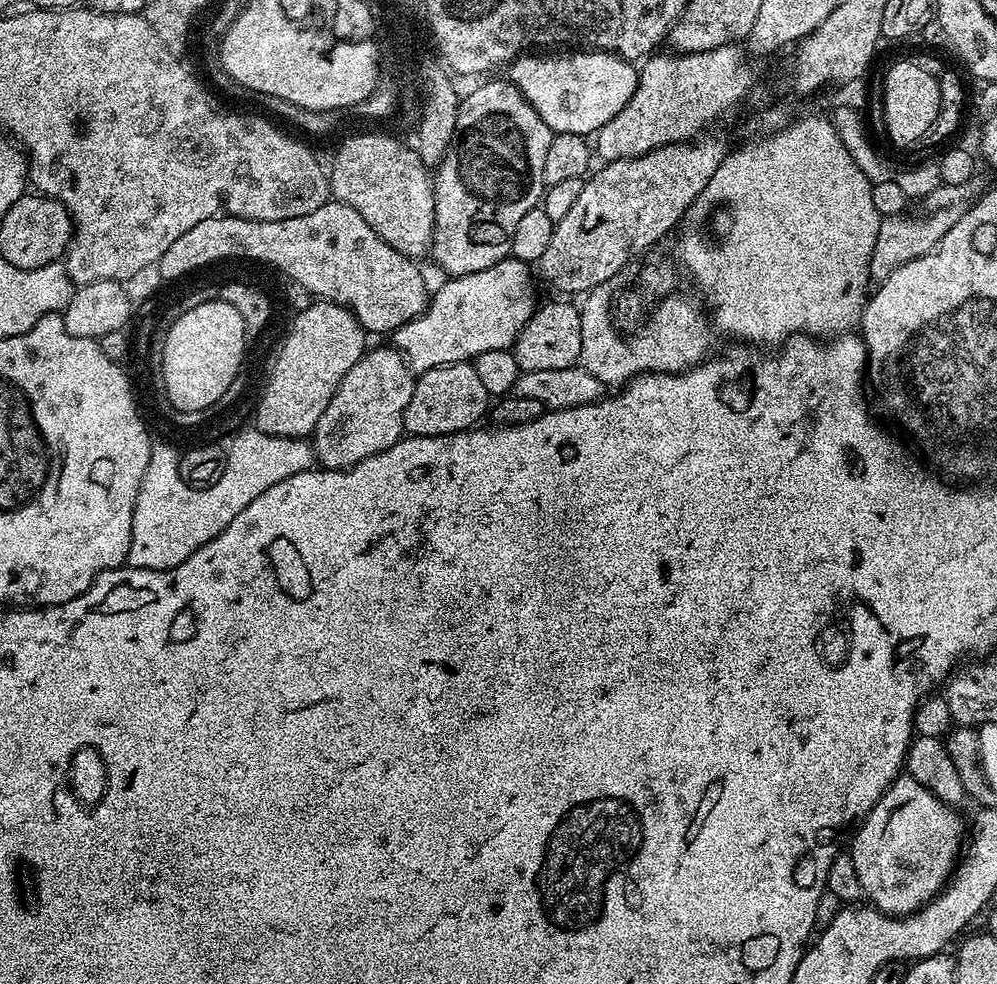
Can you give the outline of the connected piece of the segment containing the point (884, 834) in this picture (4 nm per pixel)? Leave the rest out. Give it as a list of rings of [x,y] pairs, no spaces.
[[[907,774],[897,776],[892,787],[884,791],[880,801],[869,810],[867,816],[859,821],[858,827],[855,829],[855,831],[857,830],[856,837],[852,840],[852,848],[850,847],[850,854],[854,858],[854,870],[858,870],[858,882],[862,882],[864,896],[867,897],[867,899],[872,899],[869,900],[871,907],[877,908],[879,912],[885,912],[887,916],[909,916],[920,908],[925,908],[926,905],[932,903],[937,896],[943,893],[948,881],[952,879],[954,869],[957,867],[958,861],[962,856],[962,844],[960,848],[960,839],[962,839],[963,836],[965,839],[966,836],[966,820],[964,824],[963,818],[960,817],[956,811],[957,809],[953,807],[953,805],[943,804],[933,792],[926,790],[913,776]]]

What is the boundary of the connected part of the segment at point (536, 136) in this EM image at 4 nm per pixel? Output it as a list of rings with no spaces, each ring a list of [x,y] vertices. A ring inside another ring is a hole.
[[[507,78],[488,80],[485,84],[478,85],[469,96],[465,95],[461,99],[460,109],[458,110],[458,122],[456,123],[456,133],[450,142],[450,146],[444,152],[444,157],[440,159],[440,163],[435,165],[434,168],[434,187],[436,193],[434,194],[434,230],[432,231],[430,256],[431,259],[434,258],[440,263],[442,271],[448,272],[444,274],[447,274],[449,277],[474,274],[478,270],[486,270],[490,266],[494,266],[499,260],[509,259],[512,251],[514,230],[518,226],[518,222],[526,215],[526,210],[535,208],[541,203],[546,191],[546,185],[542,178],[542,166],[546,163],[546,150],[550,147],[553,135],[552,128],[546,126],[546,122],[542,122],[538,110],[534,110],[532,103]]]

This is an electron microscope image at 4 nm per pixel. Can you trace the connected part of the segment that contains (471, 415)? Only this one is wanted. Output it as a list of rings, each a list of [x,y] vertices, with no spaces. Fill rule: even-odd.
[[[471,362],[443,364],[415,377],[410,402],[406,402],[404,431],[409,436],[445,436],[466,432],[483,421],[480,419],[486,416],[489,408],[488,391],[486,386],[482,386]]]

